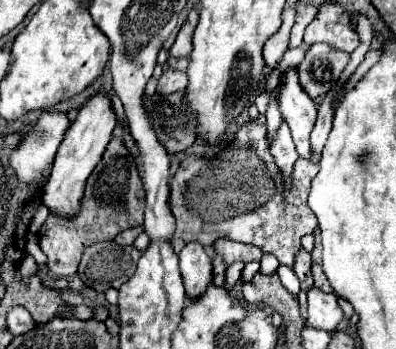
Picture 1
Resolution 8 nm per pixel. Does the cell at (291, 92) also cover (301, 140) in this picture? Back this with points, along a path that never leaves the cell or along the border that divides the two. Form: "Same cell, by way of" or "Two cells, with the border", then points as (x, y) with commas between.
Same cell, by way of (289, 107)

